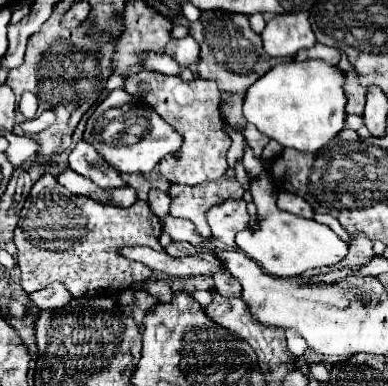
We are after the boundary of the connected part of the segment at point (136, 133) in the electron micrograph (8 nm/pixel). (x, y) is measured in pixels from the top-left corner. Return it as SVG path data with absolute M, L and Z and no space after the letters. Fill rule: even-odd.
M123 88L113 90L95 108L87 120L83 140L87 140L87 144L91 144L111 168L119 168L123 174L147 174L163 156L173 154L181 146L181 136L147 104L139 104L133 96L123 92Z

